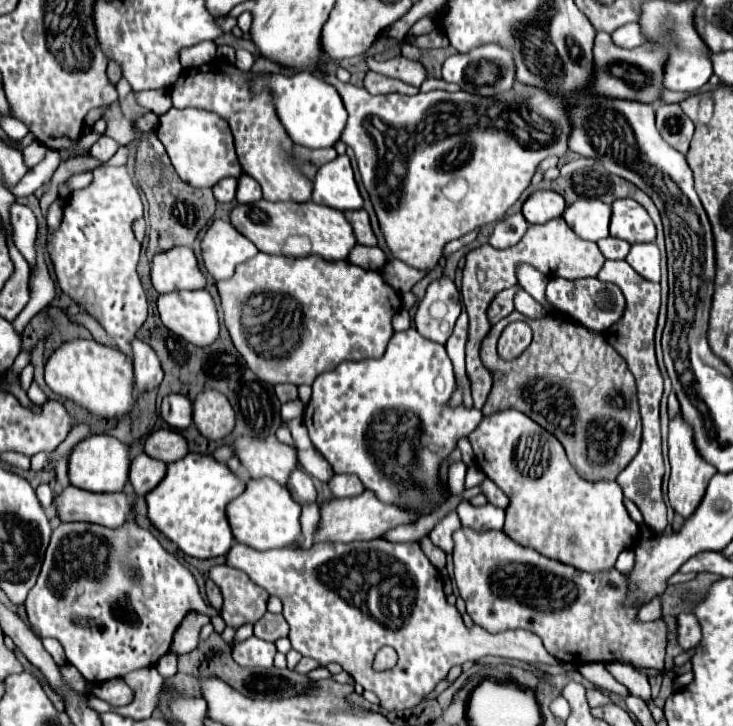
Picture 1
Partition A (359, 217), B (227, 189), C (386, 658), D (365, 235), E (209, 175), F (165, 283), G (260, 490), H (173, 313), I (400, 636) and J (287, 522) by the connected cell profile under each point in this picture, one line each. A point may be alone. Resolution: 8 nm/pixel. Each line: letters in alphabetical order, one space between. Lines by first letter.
A D
B
C
E
F
G J
H
I

